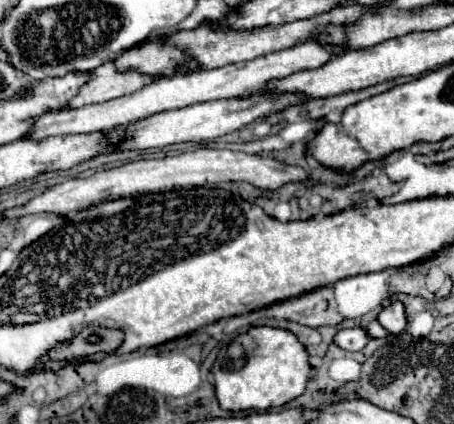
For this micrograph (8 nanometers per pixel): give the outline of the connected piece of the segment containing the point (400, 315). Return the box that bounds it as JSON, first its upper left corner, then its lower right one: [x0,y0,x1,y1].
[377,301,407,335]

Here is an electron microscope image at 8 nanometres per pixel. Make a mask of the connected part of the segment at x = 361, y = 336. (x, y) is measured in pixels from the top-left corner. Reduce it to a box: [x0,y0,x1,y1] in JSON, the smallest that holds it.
[335,327,369,351]

